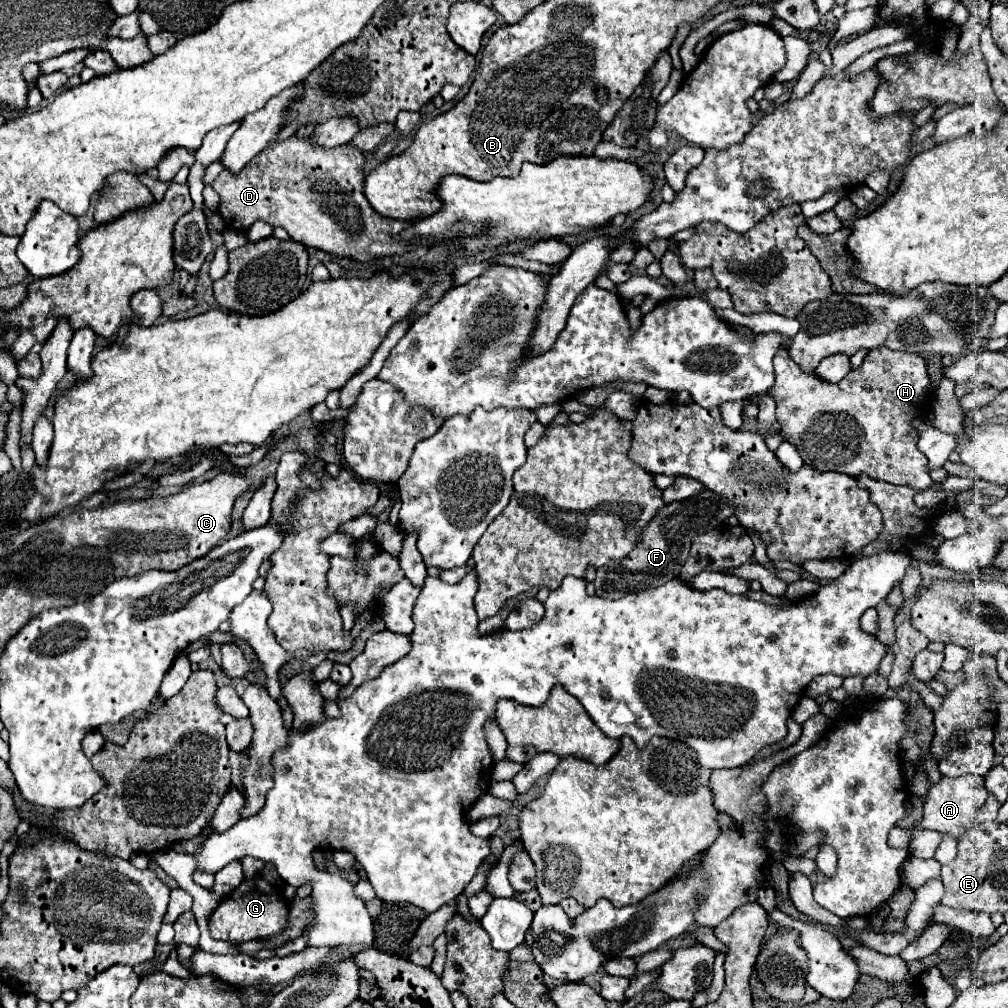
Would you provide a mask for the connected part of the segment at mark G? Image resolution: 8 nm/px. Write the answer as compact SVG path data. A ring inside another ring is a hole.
M260 876L244 880L228 898L220 902L220 906L212 912L208 920L210 936L216 940L226 940L232 944L242 944L250 940L262 940L286 928L290 906L288 902Z

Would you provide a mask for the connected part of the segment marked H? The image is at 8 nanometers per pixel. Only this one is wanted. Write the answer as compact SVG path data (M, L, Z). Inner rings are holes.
M888 348L872 350L858 370L848 372L840 384L824 384L816 380L816 374L804 374L790 360L788 350L780 350L774 358L776 382L766 392L776 398L776 420L784 440L794 444L804 462L820 472L844 472L850 476L868 474L874 480L884 480L898 486L910 486L916 490L926 490L934 486L924 462L924 454L918 450L918 432L914 428L914 418L924 416L924 404L928 400L930 376L926 370L926 360L920 354L892 352Z

